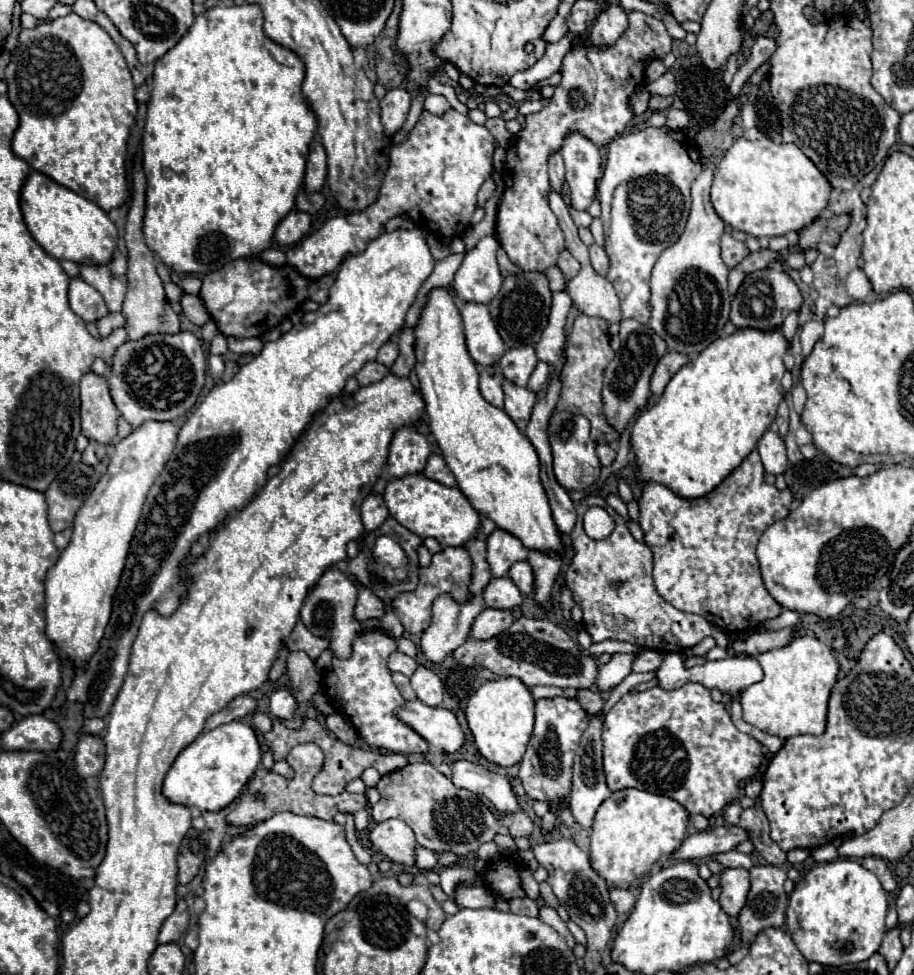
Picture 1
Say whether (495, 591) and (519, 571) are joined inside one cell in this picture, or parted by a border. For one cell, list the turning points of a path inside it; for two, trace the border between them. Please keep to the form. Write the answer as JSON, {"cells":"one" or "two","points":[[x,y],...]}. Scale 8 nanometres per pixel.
{"cells":"two","points":[[508,575],[512,579],[512,582],[514,582],[514,584],[520,589],[520,592],[524,595]]}

